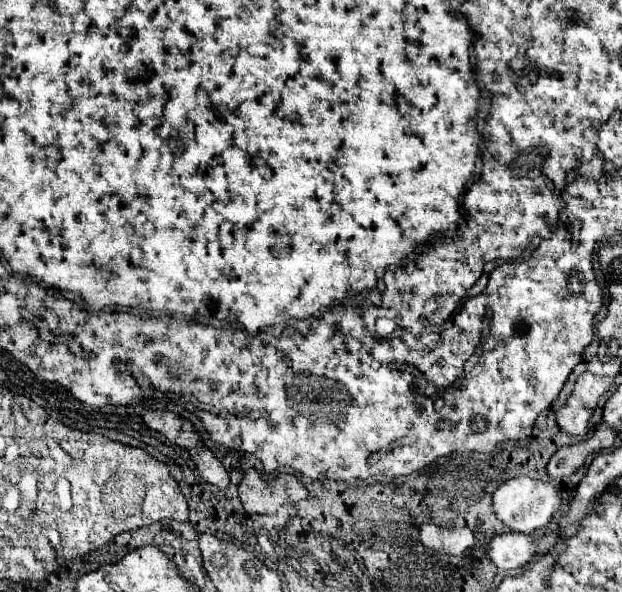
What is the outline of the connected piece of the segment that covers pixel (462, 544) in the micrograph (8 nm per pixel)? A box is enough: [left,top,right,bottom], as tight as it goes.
[419,525,473,555]

